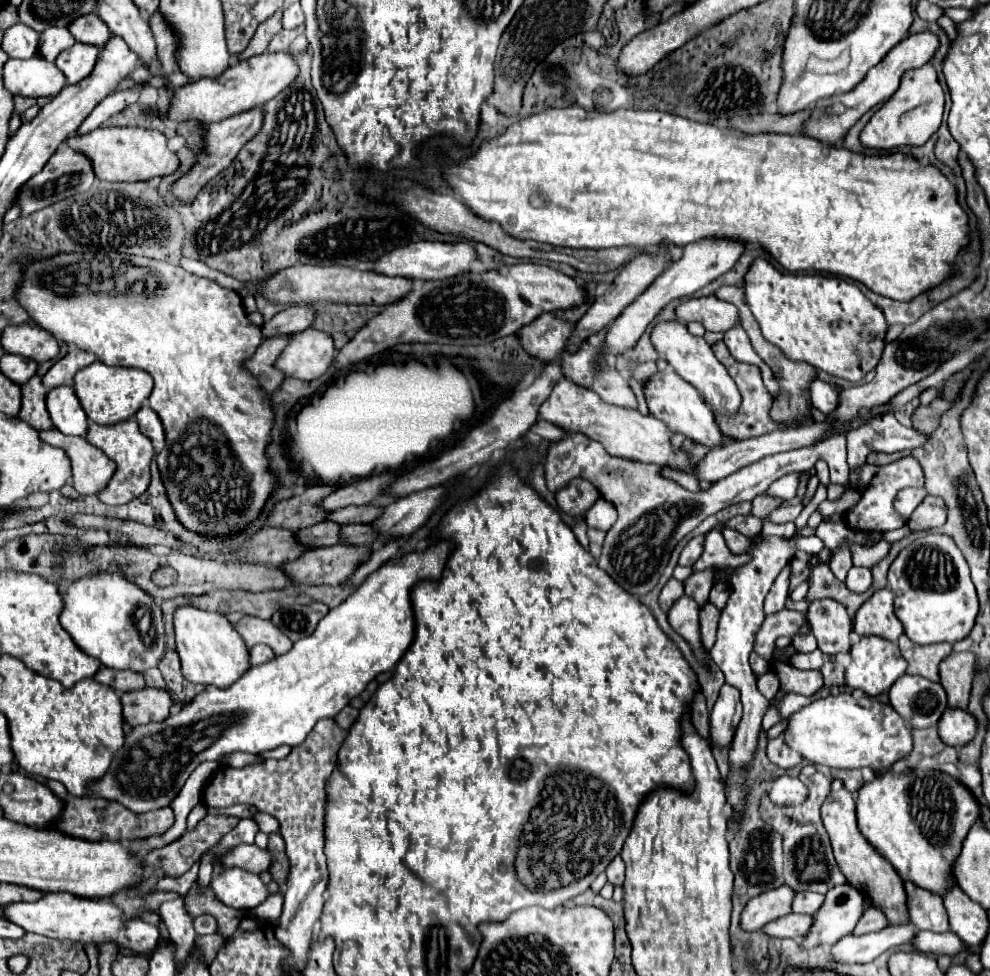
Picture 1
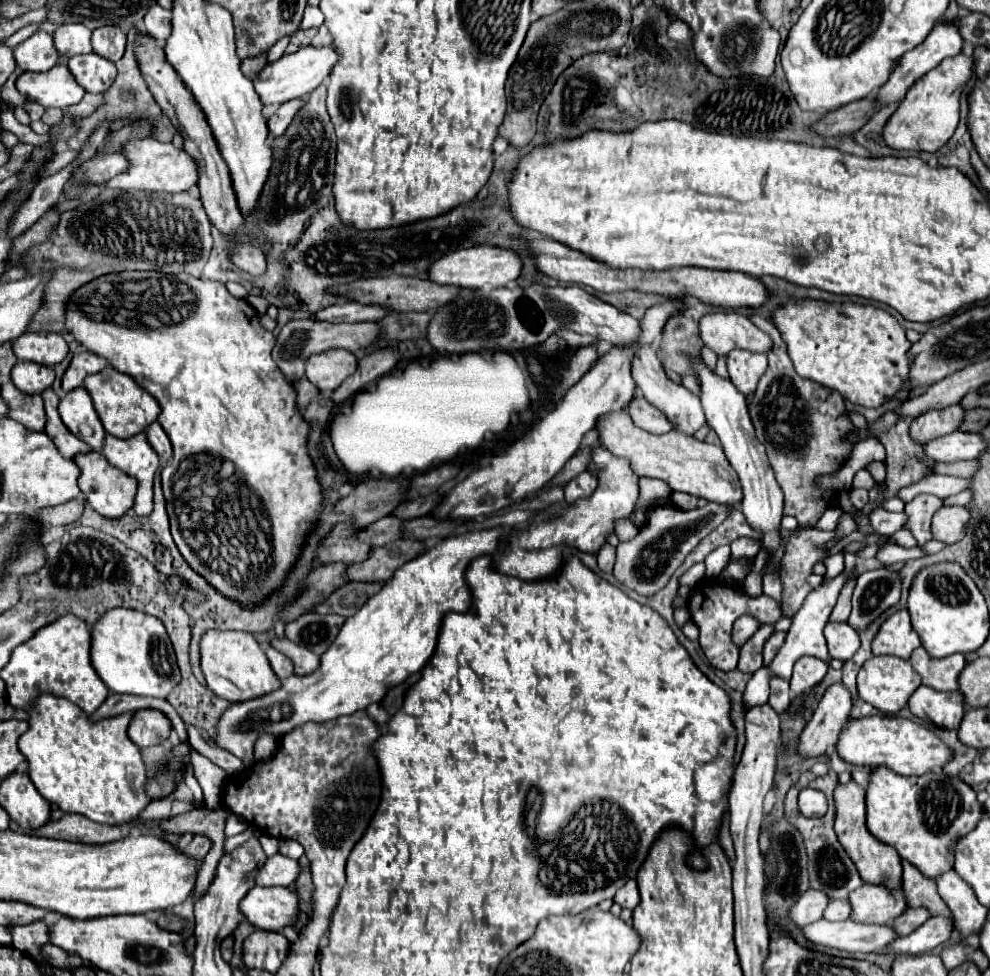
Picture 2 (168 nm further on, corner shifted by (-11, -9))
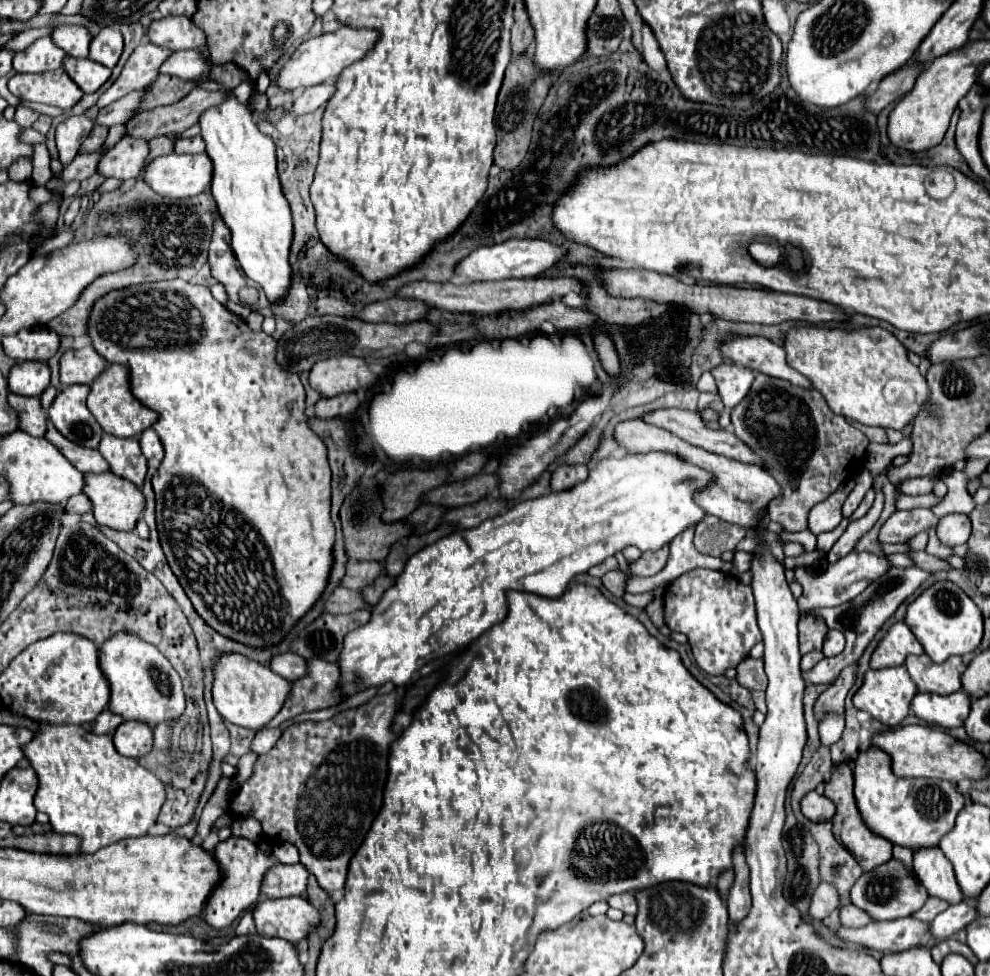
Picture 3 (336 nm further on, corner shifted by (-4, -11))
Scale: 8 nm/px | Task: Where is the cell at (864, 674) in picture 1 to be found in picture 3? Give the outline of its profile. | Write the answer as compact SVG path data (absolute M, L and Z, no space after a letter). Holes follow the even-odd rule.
M890 667L890 669L880 669L880 671L868 671L864 675L864 685L856 691L854 695L854 707L860 711L870 713L874 719L878 719L882 725L888 727L898 727L902 719L910 713L910 701L918 693L914 681L910 679L906 667Z

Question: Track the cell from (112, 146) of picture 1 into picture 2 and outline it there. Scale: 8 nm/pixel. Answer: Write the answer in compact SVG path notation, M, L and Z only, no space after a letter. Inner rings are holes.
M141 137L141 139L129 139L121 147L121 155L127 159L129 167L127 171L113 177L107 185L113 189L139 189L139 191L167 191L167 193L181 193L193 187L199 179L197 165L189 153L183 149L177 149L173 143L163 143L153 137Z

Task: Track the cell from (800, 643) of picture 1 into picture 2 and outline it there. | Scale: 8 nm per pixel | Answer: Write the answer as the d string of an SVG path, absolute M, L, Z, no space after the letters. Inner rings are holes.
M803 657L795 663L793 669L793 677L791 677L791 691L793 691L793 703L789 707L789 715L797 715L801 711L801 701L803 701L803 693L813 687L815 683L819 683L827 673L827 665L825 661L817 659L817 657Z

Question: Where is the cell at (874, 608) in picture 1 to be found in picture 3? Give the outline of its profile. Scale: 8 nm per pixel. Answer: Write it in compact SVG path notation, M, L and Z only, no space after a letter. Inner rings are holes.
M904 621L890 627L886 637L878 643L876 651L872 653L870 667L872 669L884 669L884 667L898 667L904 663L904 659L914 653L922 655L924 647L918 643L914 633L908 629Z

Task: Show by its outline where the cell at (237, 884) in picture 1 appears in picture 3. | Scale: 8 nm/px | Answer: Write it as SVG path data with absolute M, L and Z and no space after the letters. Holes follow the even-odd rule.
M304 897L264 899L254 907L254 921L260 935L298 943L318 929L320 913Z

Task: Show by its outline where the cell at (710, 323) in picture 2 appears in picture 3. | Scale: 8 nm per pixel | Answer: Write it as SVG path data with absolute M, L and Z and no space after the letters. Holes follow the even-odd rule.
M732 337L726 345L722 345L724 357L732 363L748 367L756 373L764 373L768 377L790 381L792 385L810 389L810 381L788 367L786 353L774 341L764 337Z

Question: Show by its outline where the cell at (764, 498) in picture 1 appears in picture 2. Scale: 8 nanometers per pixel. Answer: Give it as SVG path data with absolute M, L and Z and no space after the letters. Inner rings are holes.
M749 315L749 321L759 325L761 331L767 331L773 341L771 351L767 351L769 367L765 377L769 377L769 385L757 385L755 399L749 405L751 421L755 425L757 439L767 449L775 479L785 495L783 513L813 527L835 497L833 493L819 491L813 485L813 479L823 473L835 473L845 463L851 445L843 443L843 437L855 427L847 419L845 399L839 391L823 387L811 379L803 379L795 373L777 327L761 315ZM829 395L833 395L833 399L829 399Z

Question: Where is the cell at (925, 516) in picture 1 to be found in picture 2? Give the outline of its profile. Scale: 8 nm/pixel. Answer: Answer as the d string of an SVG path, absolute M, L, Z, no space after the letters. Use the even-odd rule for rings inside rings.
M941 507L931 523L931 535L945 545L961 541L965 533L965 525L969 521L969 513L965 507Z

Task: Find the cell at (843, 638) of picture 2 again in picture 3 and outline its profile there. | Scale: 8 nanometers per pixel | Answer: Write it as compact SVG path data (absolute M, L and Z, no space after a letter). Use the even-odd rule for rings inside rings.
M828 631L826 639L824 639L824 649L822 649L822 653L824 653L826 657L834 657L834 655L838 655L838 653L844 651L844 645L846 645L844 633L840 633L840 631Z

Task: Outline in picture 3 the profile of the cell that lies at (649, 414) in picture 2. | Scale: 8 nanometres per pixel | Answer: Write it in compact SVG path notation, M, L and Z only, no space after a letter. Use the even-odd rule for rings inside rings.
M660 409L660 411L654 411L654 413L648 413L642 417L646 423L652 423L652 425L658 425L662 429L668 429L670 433L678 435L680 439L688 441L690 445L696 445L696 447L702 447L710 453L716 453L716 455L724 455L728 459L736 459L740 463L752 463L752 465L760 465L766 469L766 463L764 459L754 453L744 441L740 441L732 431L726 431L726 429L710 429L706 425L706 421L698 415L698 411L684 411L684 409Z

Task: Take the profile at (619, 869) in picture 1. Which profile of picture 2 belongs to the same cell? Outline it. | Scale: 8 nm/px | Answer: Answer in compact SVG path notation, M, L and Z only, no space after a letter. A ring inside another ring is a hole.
M635 879L627 881L627 883L615 893L615 903L619 903L621 907L627 907L627 909L635 909L635 907L637 907L637 903L639 903L639 889L637 889Z

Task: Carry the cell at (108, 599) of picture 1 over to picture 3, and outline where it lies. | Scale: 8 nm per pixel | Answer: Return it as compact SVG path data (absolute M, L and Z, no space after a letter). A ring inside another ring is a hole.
M116 635L100 649L100 669L110 681L110 705L108 709L120 715L124 721L142 721L156 727L162 721L178 719L186 709L182 681L172 669L168 659L156 651L150 643L136 639L134 635Z

